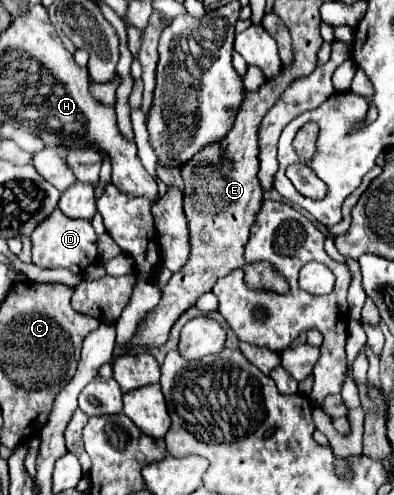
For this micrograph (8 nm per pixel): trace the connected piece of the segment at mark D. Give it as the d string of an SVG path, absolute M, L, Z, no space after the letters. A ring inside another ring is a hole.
M55 209L33 233L31 233L31 243L33 243L33 263L43 269L53 269L53 267L65 267L71 273L81 273L85 271L87 265L97 261L97 235L91 227L91 221L85 219L71 219L63 215L59 209Z

